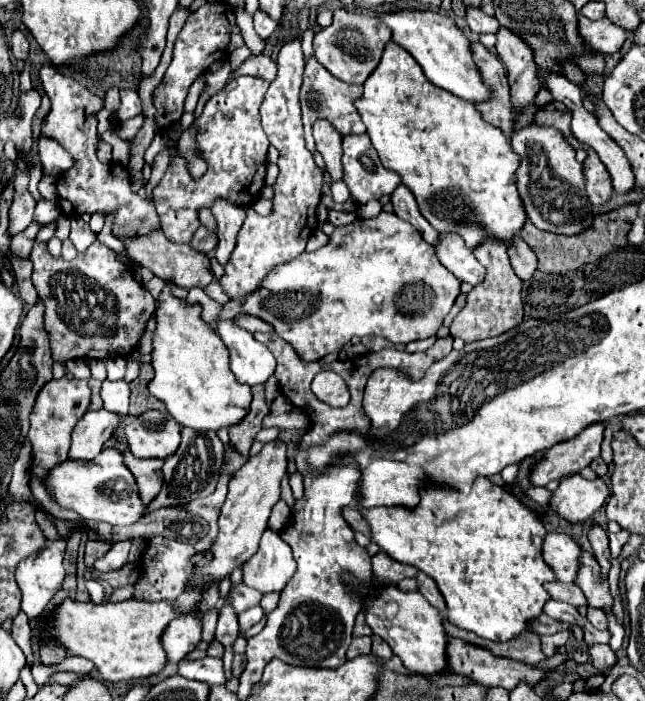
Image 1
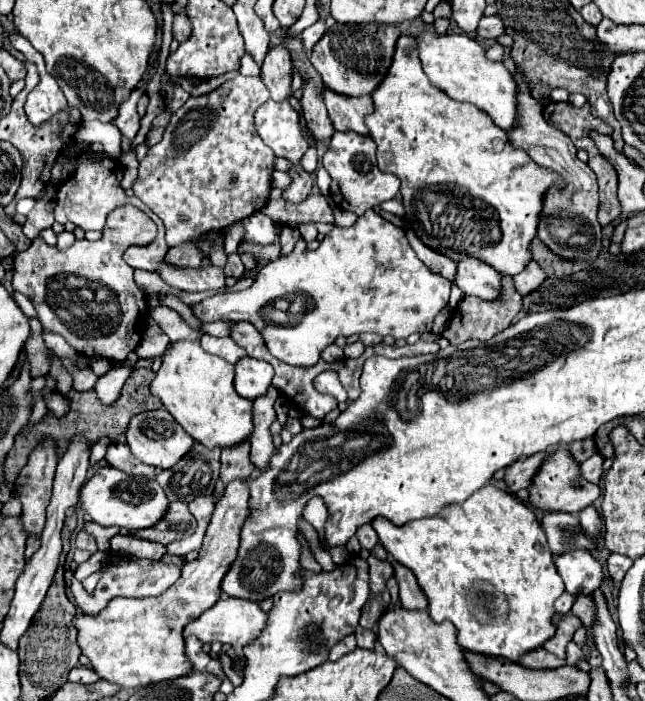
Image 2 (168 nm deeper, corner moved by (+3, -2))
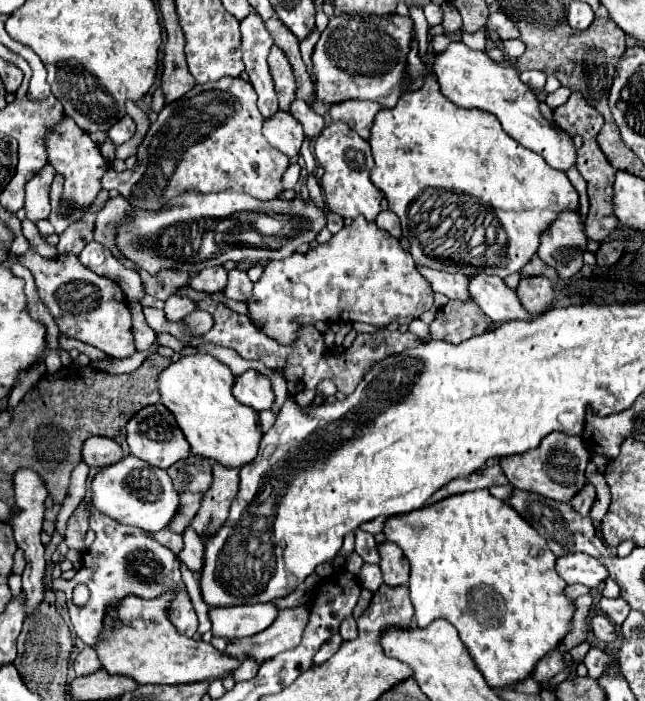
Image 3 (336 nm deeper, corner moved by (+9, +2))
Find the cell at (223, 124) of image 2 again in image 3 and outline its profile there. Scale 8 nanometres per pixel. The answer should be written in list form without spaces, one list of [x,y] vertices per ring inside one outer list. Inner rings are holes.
[[[226,76],[216,82],[196,84],[188,94],[184,94],[184,98],[166,104],[164,110],[158,114],[158,120],[150,124],[150,130],[138,148],[136,166],[124,172],[116,172],[110,168],[108,174],[104,174],[102,178],[102,188],[116,188],[132,206],[140,210],[160,210],[172,198],[192,190],[200,194],[232,190],[250,194],[258,200],[272,200],[282,192],[280,180],[284,170],[288,168],[288,156],[280,154],[266,142],[260,132],[262,122],[262,114],[256,106],[256,92],[248,80],[244,82],[244,78]]]

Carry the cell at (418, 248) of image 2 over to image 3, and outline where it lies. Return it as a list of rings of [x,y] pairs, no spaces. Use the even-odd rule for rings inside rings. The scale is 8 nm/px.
[[[416,266],[418,272],[432,284],[434,292],[446,294],[448,298],[458,298],[458,300],[468,300],[468,278],[464,274],[450,274],[444,270],[434,270],[428,266]]]

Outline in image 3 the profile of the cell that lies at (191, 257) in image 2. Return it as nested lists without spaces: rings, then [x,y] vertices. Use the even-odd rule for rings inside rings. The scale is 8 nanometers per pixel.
[[[164,268],[158,274],[150,274],[146,270],[140,270],[146,294],[158,298],[158,300],[166,300],[168,296],[172,296],[178,288],[188,284],[188,272],[180,272],[180,270],[172,270],[172,268]]]

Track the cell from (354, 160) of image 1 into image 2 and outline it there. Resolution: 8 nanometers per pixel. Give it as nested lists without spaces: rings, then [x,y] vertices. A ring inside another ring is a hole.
[[[334,132],[330,138],[328,150],[322,158],[324,168],[332,176],[330,194],[338,208],[354,212],[356,216],[362,216],[366,210],[380,206],[386,200],[392,200],[398,196],[400,182],[394,174],[380,172],[376,166],[376,146],[370,136],[362,136],[356,132]]]

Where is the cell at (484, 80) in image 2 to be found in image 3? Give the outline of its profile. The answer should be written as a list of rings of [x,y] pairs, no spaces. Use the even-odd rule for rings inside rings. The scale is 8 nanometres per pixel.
[[[454,40],[440,54],[432,56],[432,72],[440,82],[440,90],[448,100],[462,108],[482,108],[492,112],[506,134],[522,146],[540,154],[552,168],[566,172],[576,162],[576,148],[566,132],[556,132],[538,112],[538,98],[518,76],[518,70],[502,60],[494,62],[486,50],[472,50],[462,40]]]

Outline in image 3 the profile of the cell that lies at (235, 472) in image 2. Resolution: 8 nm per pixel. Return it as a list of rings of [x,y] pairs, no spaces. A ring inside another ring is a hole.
[[[212,464],[214,480],[212,486],[204,492],[200,512],[192,520],[192,528],[196,528],[198,534],[202,534],[208,526],[212,532],[216,532],[228,518],[228,510],[232,500],[238,494],[238,474],[240,468],[228,468],[228,466],[216,466]]]

